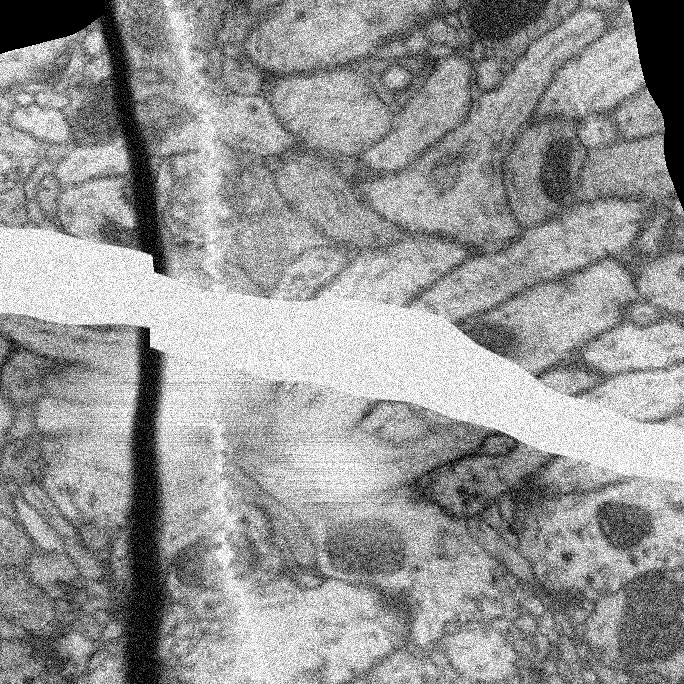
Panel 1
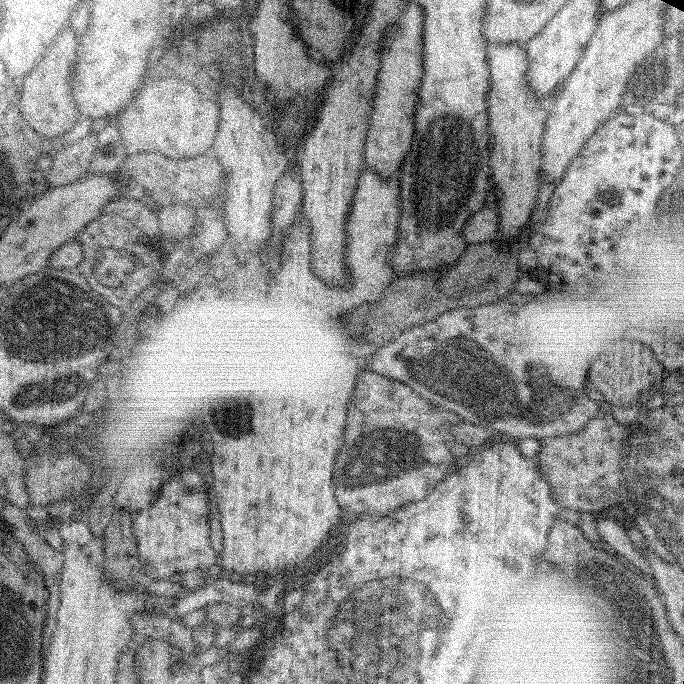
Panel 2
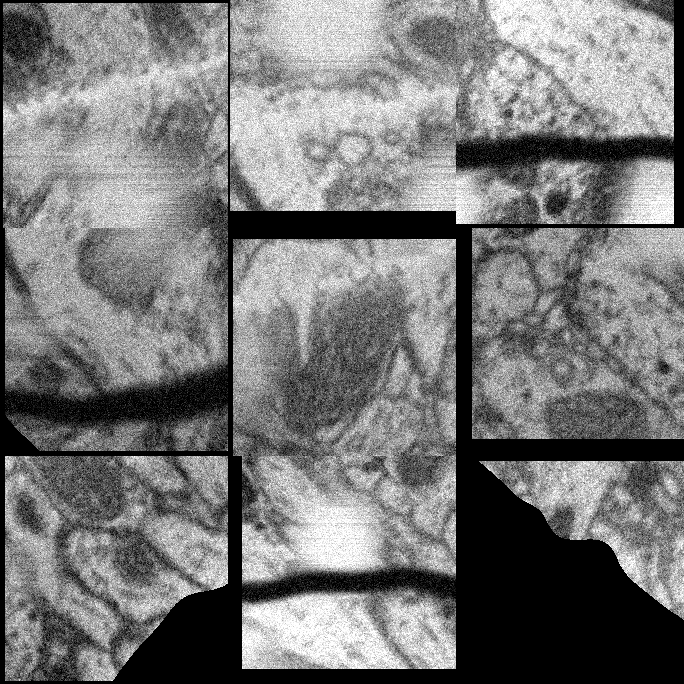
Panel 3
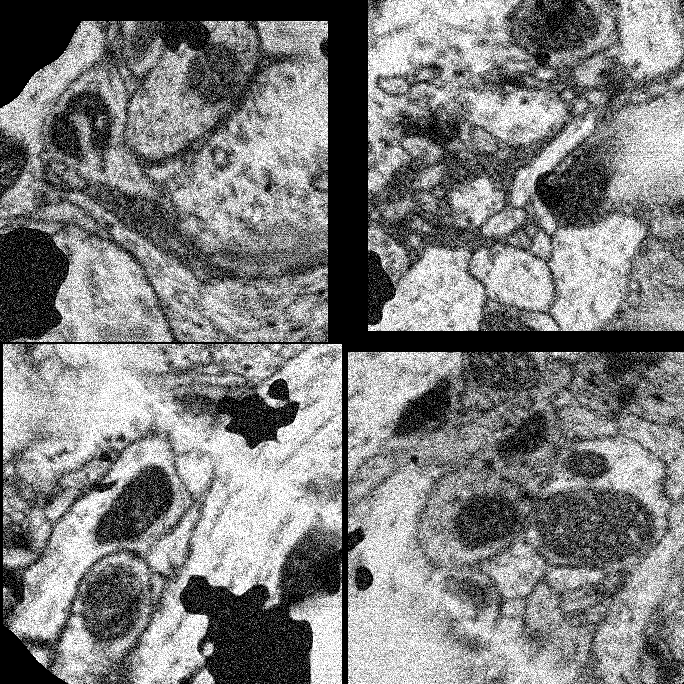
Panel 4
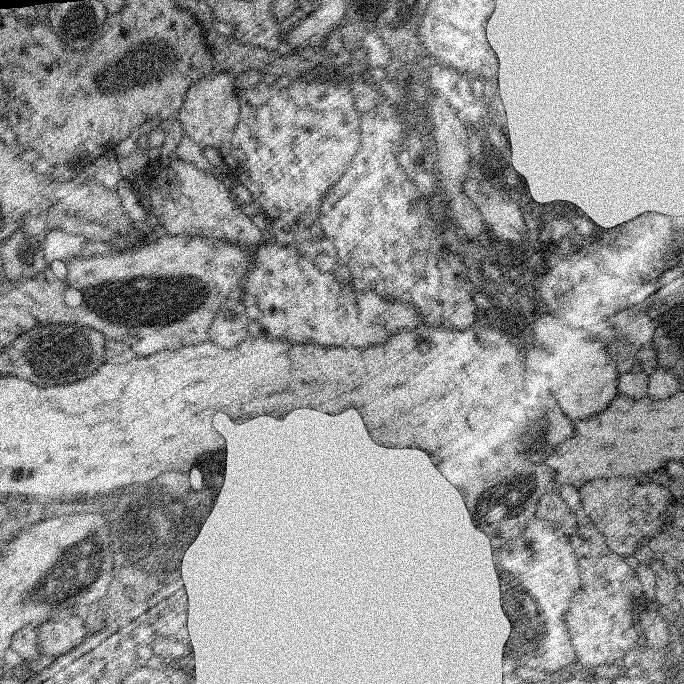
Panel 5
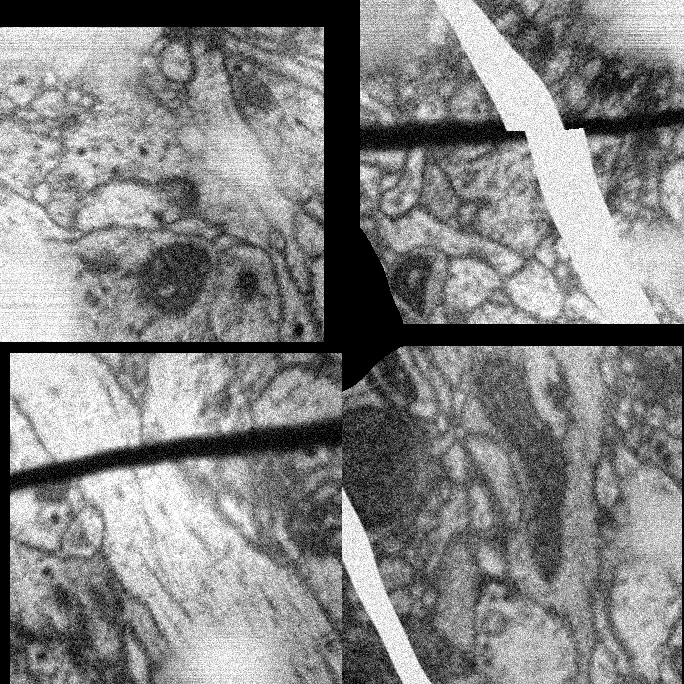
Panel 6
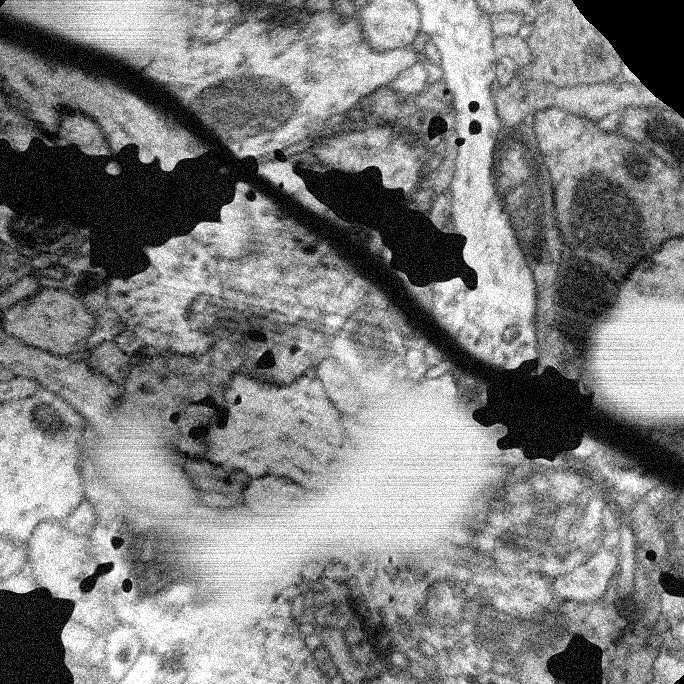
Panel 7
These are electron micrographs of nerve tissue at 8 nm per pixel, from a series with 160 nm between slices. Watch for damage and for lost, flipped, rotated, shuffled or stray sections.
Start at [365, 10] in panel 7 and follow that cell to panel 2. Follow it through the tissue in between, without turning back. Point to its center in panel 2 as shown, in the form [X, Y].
[621, 372]

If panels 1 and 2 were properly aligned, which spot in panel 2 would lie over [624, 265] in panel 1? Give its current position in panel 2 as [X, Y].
[450, 38]

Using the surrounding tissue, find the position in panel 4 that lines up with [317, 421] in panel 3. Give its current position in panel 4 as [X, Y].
[540, 503]

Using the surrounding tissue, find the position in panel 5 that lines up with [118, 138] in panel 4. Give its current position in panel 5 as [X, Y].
[424, 18]

